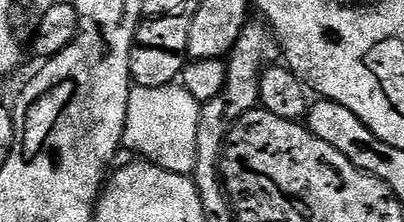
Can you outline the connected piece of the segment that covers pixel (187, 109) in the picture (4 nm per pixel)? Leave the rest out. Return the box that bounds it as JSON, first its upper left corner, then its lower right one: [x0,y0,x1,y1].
[123,85,202,175]

